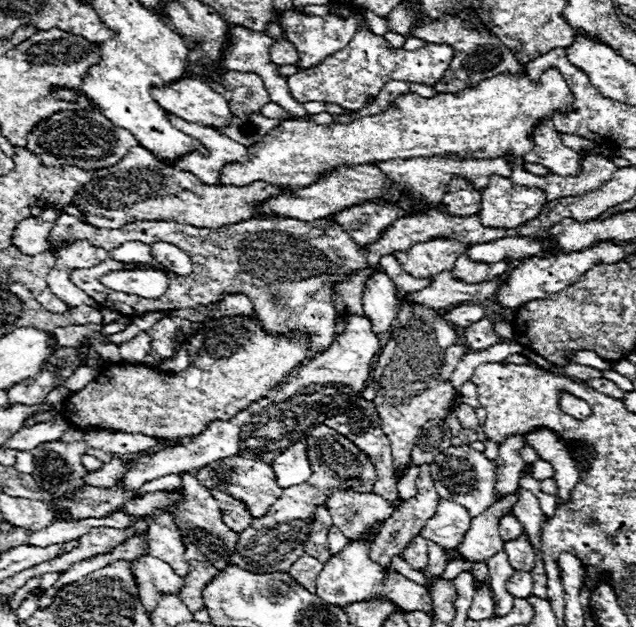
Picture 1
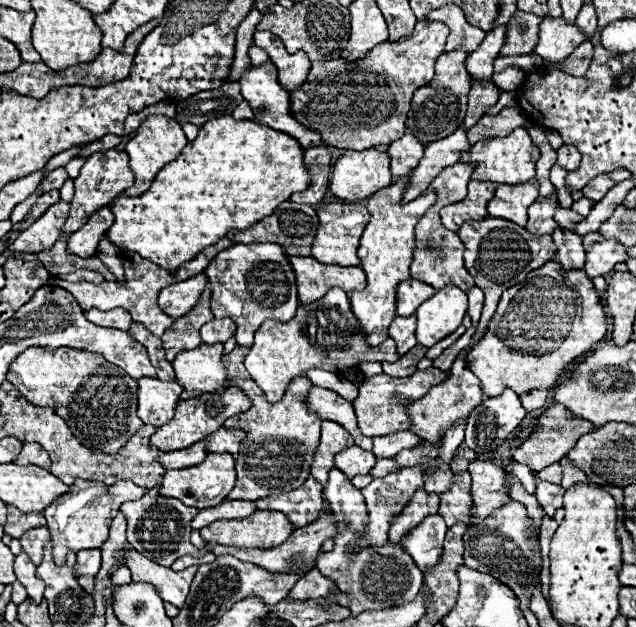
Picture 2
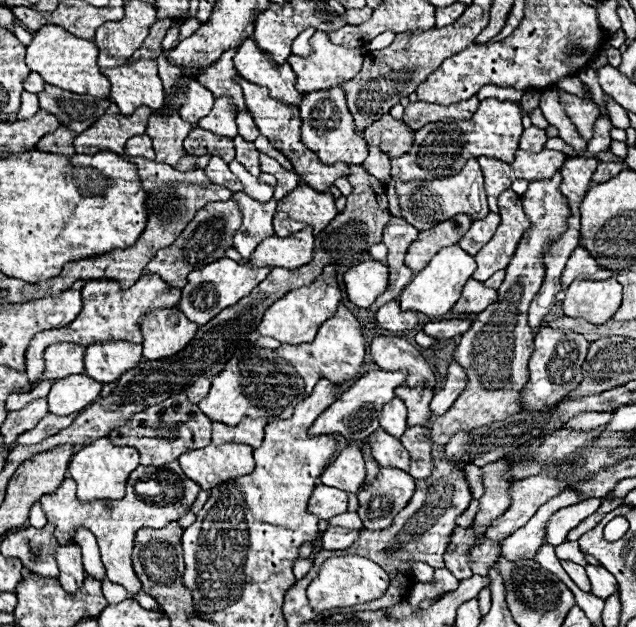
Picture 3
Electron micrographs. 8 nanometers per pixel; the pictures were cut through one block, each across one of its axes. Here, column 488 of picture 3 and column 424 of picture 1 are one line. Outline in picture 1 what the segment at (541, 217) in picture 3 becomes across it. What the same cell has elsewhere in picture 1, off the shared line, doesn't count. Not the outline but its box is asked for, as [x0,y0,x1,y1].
[372,292,460,472]

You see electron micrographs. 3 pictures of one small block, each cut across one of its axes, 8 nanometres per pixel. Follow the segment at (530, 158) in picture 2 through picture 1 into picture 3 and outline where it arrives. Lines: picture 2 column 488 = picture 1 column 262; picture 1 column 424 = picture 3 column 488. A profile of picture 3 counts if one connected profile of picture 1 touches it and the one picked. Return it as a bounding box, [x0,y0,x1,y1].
[392,98,524,182]

